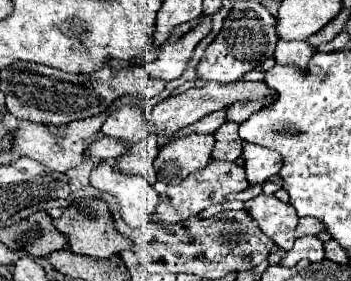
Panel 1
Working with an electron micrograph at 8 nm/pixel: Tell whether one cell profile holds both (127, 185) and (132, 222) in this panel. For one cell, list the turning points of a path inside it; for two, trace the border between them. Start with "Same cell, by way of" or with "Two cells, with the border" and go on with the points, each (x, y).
Same cell, by way of (137, 203)

